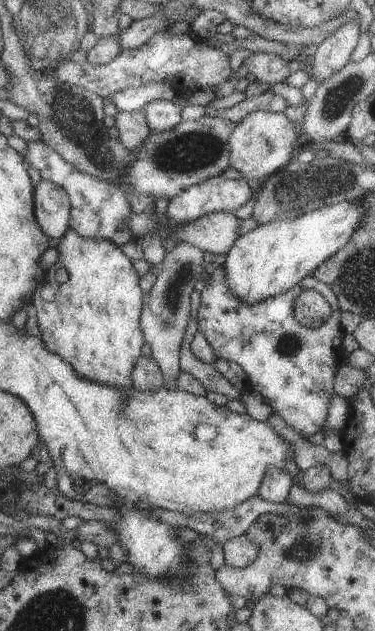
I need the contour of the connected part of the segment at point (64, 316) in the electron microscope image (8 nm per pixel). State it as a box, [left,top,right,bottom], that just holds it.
[32,227,145,391]

